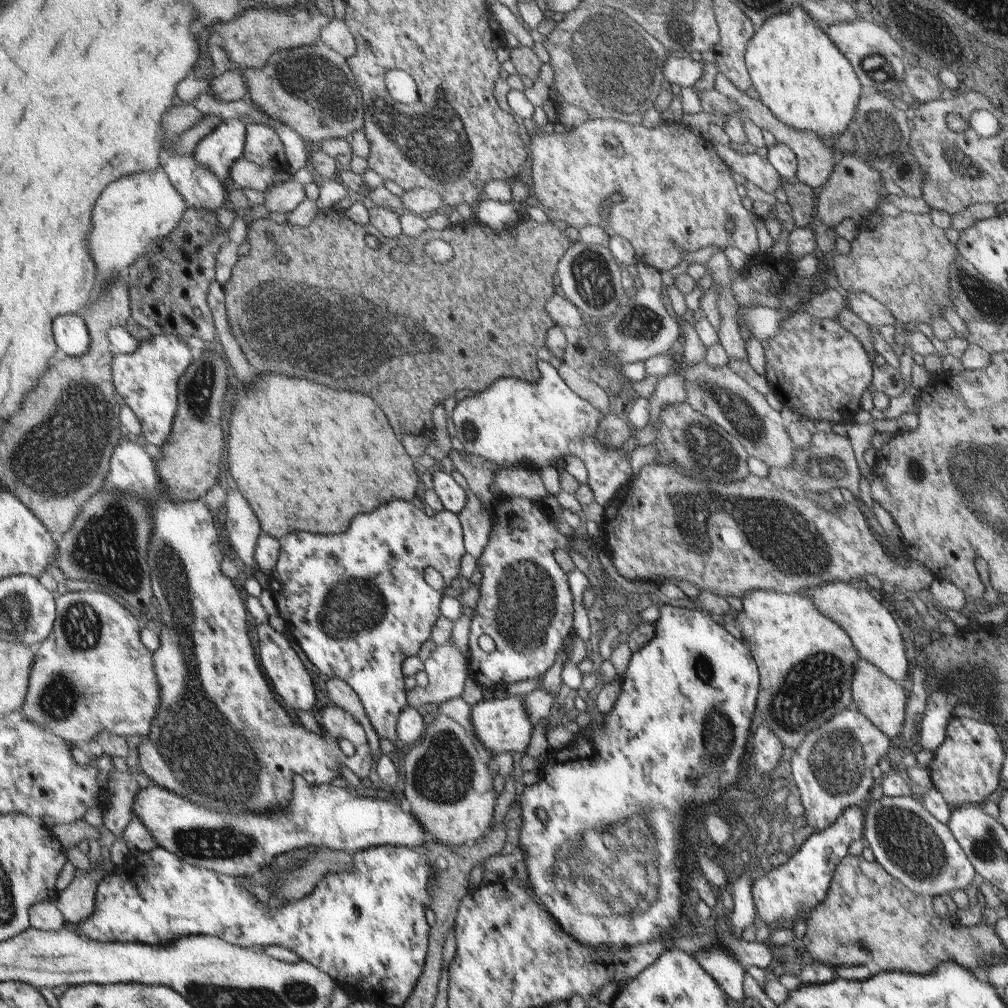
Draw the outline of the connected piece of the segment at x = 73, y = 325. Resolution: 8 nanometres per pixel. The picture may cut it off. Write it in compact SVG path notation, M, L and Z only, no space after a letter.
M78 314L60 316L56 320L56 340L63 355L79 357L90 354L92 350L92 336L87 319Z

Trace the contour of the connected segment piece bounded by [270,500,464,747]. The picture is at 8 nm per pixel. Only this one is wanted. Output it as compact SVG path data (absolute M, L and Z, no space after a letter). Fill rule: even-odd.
M392 500L392 504L386 504L384 508L376 508L376 512L370 514L360 514L356 516L356 520L352 520L352 528L346 534L332 534L332 536L322 536L322 534L308 534L308 532L294 532L292 536L288 536L286 544L283 543L280 562L278 568L271 576L271 593L275 599L276 606L280 615L284 618L288 629L297 638L299 644L309 657L310 661L322 673L326 674L330 679L344 679L352 685L356 694L360 697L366 716L374 728L374 732L379 738L390 740L398 747L401 745L399 741L399 718L403 714L404 706L406 706L406 688L404 688L404 676L400 672L402 662L408 656L416 656L420 646L430 638L432 626L440 616L438 604L442 600L442 590L444 586L450 585L452 578L458 576L458 566L460 566L460 558L464 556L464 546L462 546L462 528L456 513L444 509L434 516L428 516L423 508L415 502L406 502L406 500ZM434 566L436 577L442 590L434 590L428 582L424 582L424 570Z

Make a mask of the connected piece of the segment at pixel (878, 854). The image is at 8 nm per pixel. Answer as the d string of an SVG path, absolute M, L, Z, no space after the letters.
M884 795L880 800L872 800L867 807L866 834L864 838L872 849L875 860L883 865L895 877L895 880L899 880L906 888L910 888L912 892L931 898L936 895L946 895L952 890L968 891L968 884L974 880L974 876L978 876L977 872L974 872L974 863L964 852L962 845L956 842L956 836L952 836L952 856L946 854L944 842L938 838L938 834L934 832L930 822L934 826L936 824L944 826L944 828L940 828L940 832L950 832L950 829L943 821L936 820L931 811L926 810L924 804L914 802L908 796L892 798Z

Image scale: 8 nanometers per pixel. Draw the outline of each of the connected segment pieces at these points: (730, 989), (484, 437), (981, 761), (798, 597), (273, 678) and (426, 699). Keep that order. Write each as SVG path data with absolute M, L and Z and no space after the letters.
M718 946L700 950L692 954L692 958L720 984L724 992L728 992L734 1002L740 1002L742 998L745 998L742 981L746 968L736 958L732 958Z
M539 359L538 378L533 381L506 377L493 382L488 388L482 389L476 396L464 397L452 412L452 422L456 428L456 436L461 440L464 448L470 454L482 456L490 460L496 468L500 466L518 466L539 471L544 466L556 468L564 467L564 458L568 454L578 456L587 470L587 484L592 490L595 502L603 508L618 494L619 488L632 478L632 466L630 466L630 454L622 448L602 446L598 440L596 428L603 415L598 408L594 408L590 402L582 400L578 394L574 394L556 372L556 368L550 362Z
M956 718L951 719L947 736L938 750L933 752L927 770L935 789L956 810L964 802L982 802L988 798L1000 782L1000 768L1003 768L1003 764L1004 748L991 723L978 722L974 718Z
M756 589L742 600L743 610L734 615L742 640L752 644L752 652L760 660L760 680L763 680L760 718L772 726L772 732L784 746L795 751L808 732L818 730L824 722L852 706L851 682L859 653L850 634L835 620L820 614L804 594Z
M270 623L260 624L257 631L260 642L260 658L264 662L266 675L271 684L275 686L284 706L291 711L294 709L298 712L307 710L317 716L318 696L316 694L318 692L316 692L316 684L314 684L314 678L312 678L308 666L304 664L302 656L298 654L298 650L290 644L290 640L284 636L284 633L278 632L276 628L270 626Z
M452 640L437 645L423 662L429 678L428 686L425 690L409 691L409 706L423 712L441 702L460 697L465 680L470 676L469 660L462 656Z

